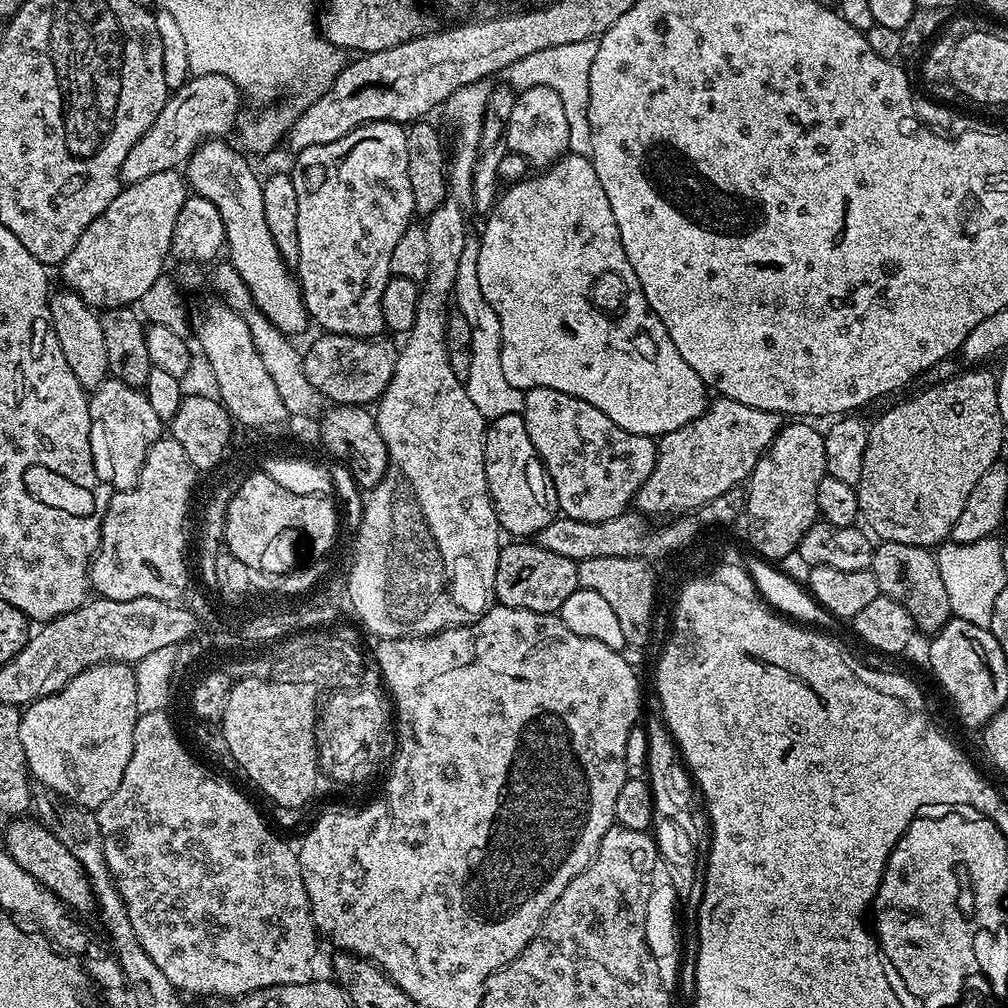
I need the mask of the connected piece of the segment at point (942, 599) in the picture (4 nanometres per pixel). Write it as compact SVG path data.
M885 540L875 545L870 571L874 574L883 595L906 606L906 614L914 618L921 633L935 634L942 625L948 623L952 616L950 601L946 596L945 583L942 582L936 557L929 549Z

